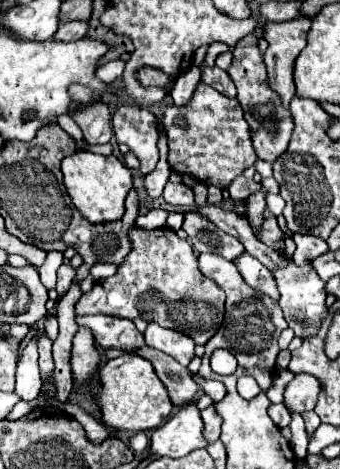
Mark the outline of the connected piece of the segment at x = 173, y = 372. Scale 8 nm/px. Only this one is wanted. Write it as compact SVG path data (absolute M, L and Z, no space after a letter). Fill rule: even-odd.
M141 347L137 351L137 355L149 359L153 363L159 379L169 389L169 395L171 395L171 401L175 407L183 407L197 399L199 387L197 387L197 383L193 383L187 367L183 367L181 363L177 363L173 357L165 355L163 351L157 351L151 347Z

